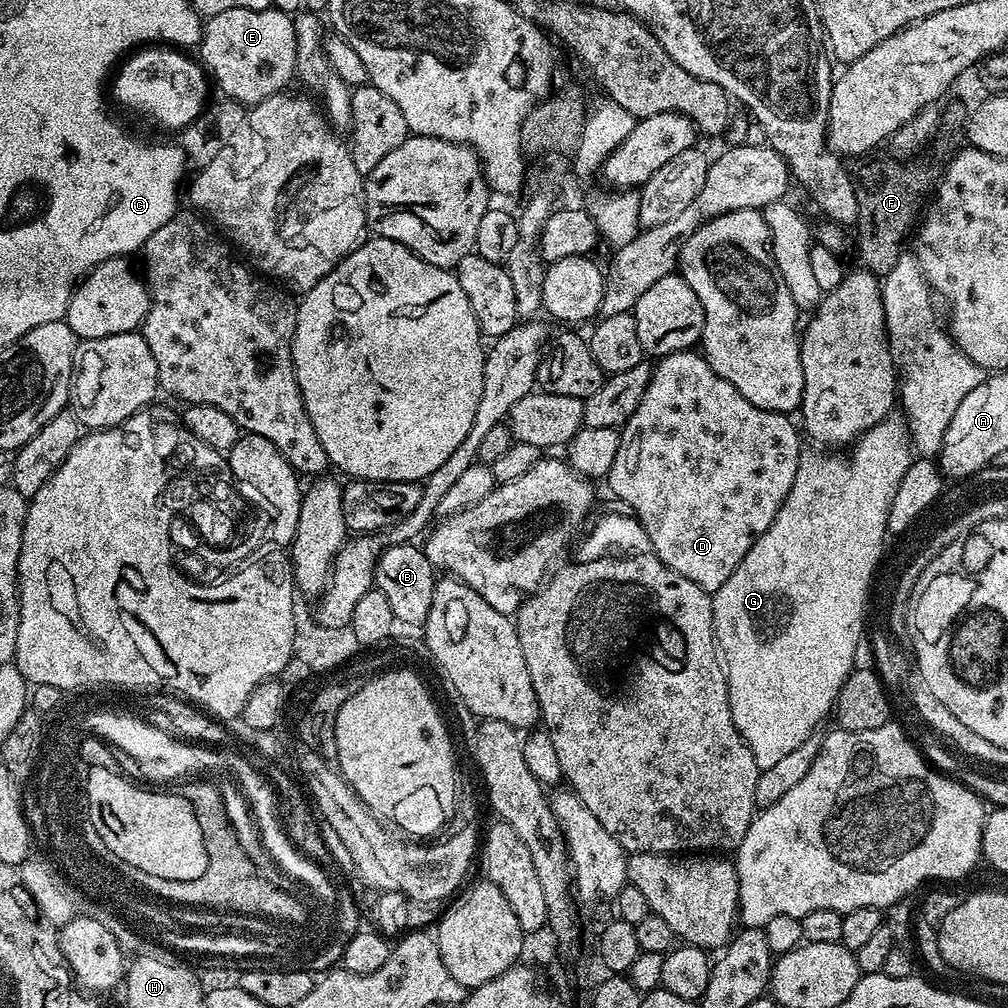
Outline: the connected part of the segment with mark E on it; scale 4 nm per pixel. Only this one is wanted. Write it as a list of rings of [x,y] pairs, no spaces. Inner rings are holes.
[[[271,6],[266,10],[222,10],[222,14],[214,14],[203,21],[198,51],[207,75],[214,84],[216,79],[217,86],[224,91],[223,95],[239,104],[251,106],[283,93],[287,89],[284,87],[296,76],[294,19],[289,13],[280,12]]]

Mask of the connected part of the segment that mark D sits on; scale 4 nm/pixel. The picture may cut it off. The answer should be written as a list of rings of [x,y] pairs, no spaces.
[[[699,351],[675,352],[669,356],[659,357],[655,361],[646,392],[642,394],[642,400],[638,402],[638,408],[634,410],[634,414],[630,414],[630,418],[625,422],[623,428],[619,429],[618,454],[614,458],[614,466],[610,466],[606,483],[612,487],[613,494],[632,511],[629,513],[645,528],[650,536],[654,555],[667,568],[682,574],[682,578],[690,578],[690,582],[702,586],[710,594],[714,593],[722,586],[722,582],[726,582],[726,578],[730,578],[730,574],[734,574],[738,562],[742,562],[742,558],[746,558],[746,550],[750,550],[750,546],[754,546],[756,537],[768,529],[770,522],[780,509],[780,505],[788,496],[790,486],[794,486],[794,478],[802,455],[802,447],[800,448],[802,436],[797,425],[796,428],[792,425],[792,419],[791,415],[783,412],[762,410],[758,406],[746,402],[746,398],[742,398],[742,394],[738,394],[738,390],[734,390],[734,386],[730,386],[730,382],[726,382],[726,378],[719,376],[708,365],[707,360]]]

